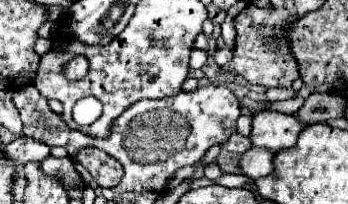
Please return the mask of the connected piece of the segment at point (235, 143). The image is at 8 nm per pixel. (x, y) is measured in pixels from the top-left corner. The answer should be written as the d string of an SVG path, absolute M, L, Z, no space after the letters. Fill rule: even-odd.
M235 134L231 136L231 140L227 140L227 144L221 144L221 152L217 156L217 164L221 168L223 174L241 174L239 172L239 160L243 156L243 152L247 152L251 148L251 140Z

